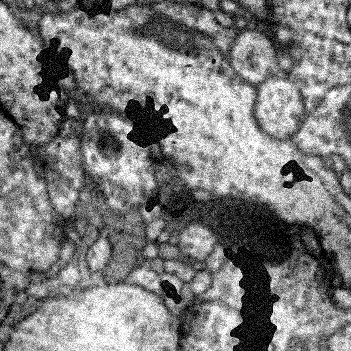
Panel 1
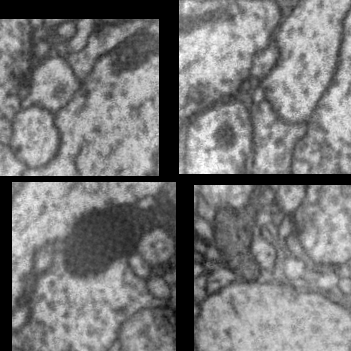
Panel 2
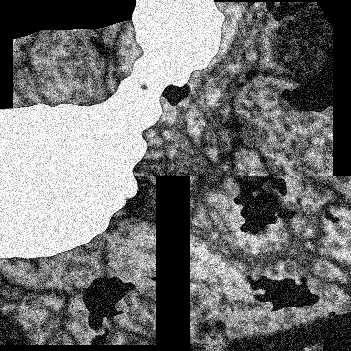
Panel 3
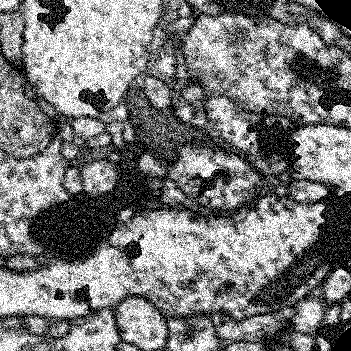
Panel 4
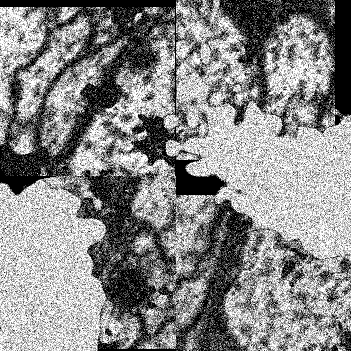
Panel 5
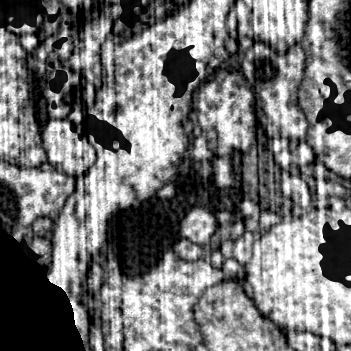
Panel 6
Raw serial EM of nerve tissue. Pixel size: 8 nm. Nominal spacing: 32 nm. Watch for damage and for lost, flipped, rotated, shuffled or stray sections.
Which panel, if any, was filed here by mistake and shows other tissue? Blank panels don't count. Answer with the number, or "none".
5

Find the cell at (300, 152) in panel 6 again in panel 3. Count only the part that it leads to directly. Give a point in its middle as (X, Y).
(228, 135)

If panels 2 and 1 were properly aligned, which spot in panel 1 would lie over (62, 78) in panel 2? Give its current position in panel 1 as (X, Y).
(243, 52)

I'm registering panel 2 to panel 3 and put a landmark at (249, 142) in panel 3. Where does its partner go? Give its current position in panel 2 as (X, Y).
(302, 210)

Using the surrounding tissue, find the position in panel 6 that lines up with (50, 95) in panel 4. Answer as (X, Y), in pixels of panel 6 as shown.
(265, 294)

